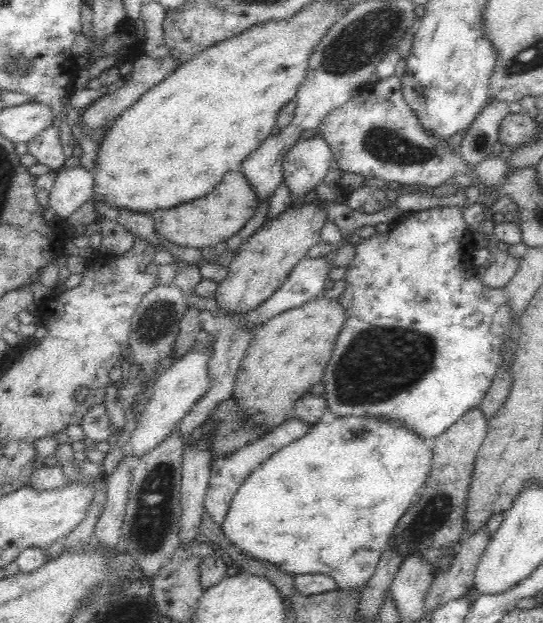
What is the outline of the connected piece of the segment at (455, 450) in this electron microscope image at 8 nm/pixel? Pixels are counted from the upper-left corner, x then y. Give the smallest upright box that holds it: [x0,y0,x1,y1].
[390,407,488,568]

